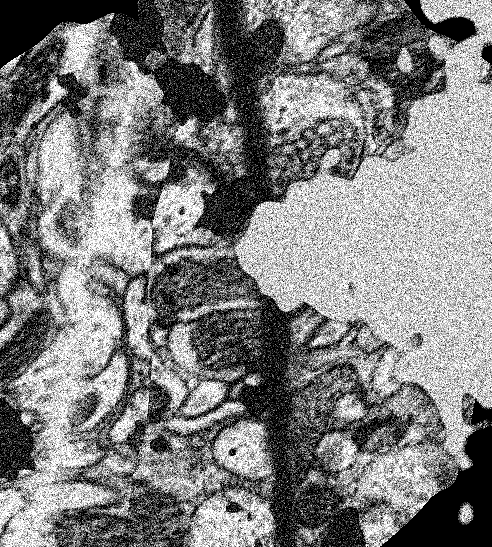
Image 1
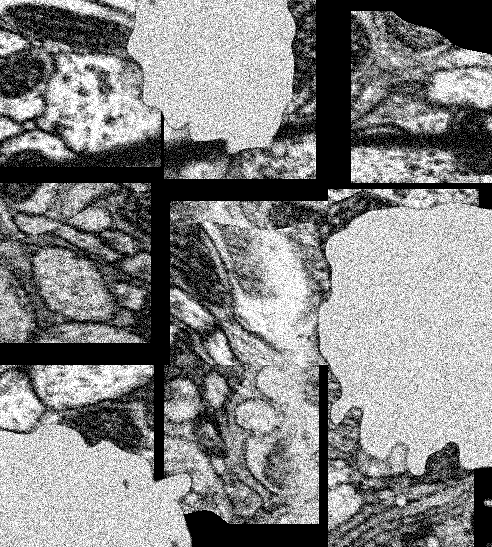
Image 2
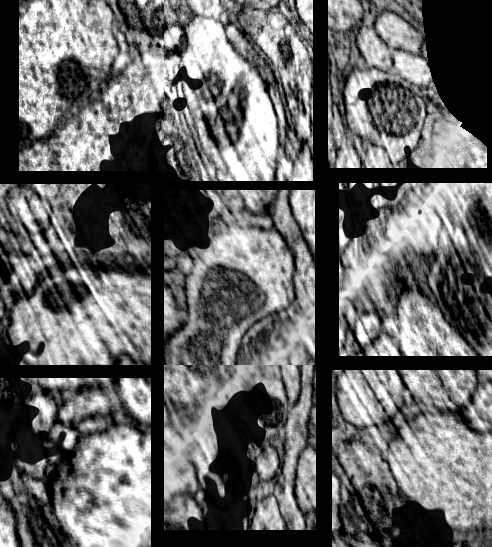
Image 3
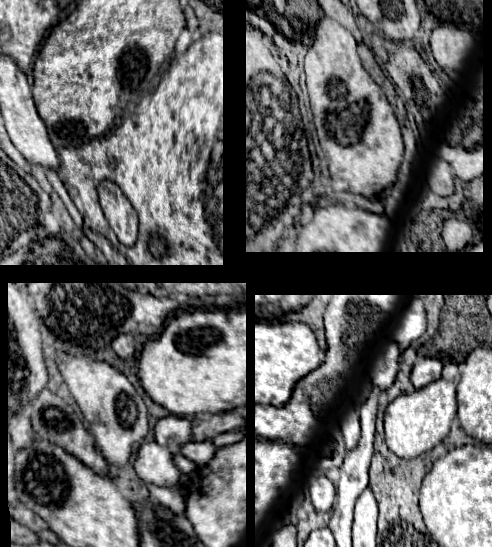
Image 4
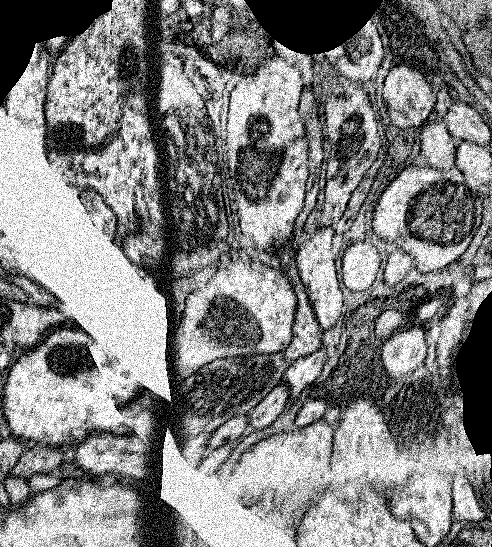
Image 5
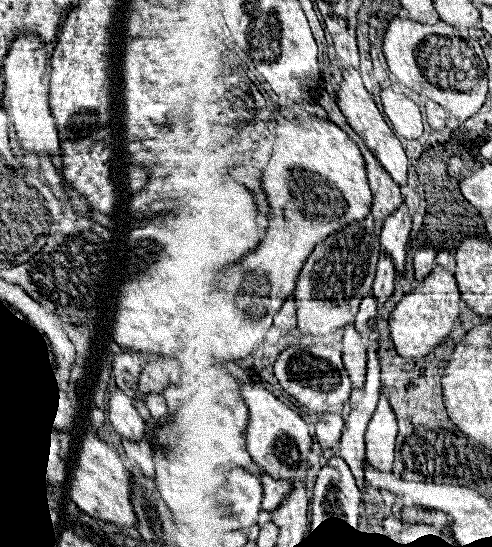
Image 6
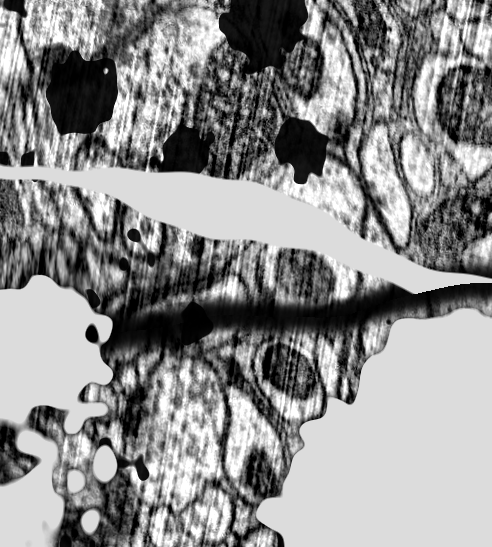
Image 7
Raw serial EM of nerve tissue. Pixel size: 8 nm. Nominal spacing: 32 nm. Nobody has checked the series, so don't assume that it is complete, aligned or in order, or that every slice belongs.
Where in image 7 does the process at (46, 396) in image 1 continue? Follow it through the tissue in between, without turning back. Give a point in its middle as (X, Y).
(177, 445)

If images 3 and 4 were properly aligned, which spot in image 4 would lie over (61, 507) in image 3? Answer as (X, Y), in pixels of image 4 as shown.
(195, 509)

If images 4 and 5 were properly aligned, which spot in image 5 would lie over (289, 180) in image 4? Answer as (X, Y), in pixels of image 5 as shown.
(208, 226)

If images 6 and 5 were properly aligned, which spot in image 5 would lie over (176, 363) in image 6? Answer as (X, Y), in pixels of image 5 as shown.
(57, 456)

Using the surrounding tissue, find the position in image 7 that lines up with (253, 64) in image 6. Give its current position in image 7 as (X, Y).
(285, 88)

